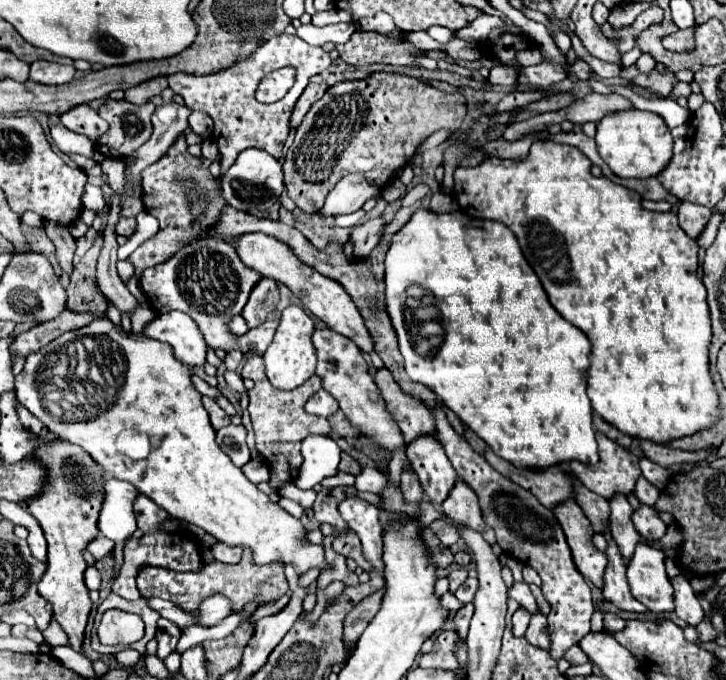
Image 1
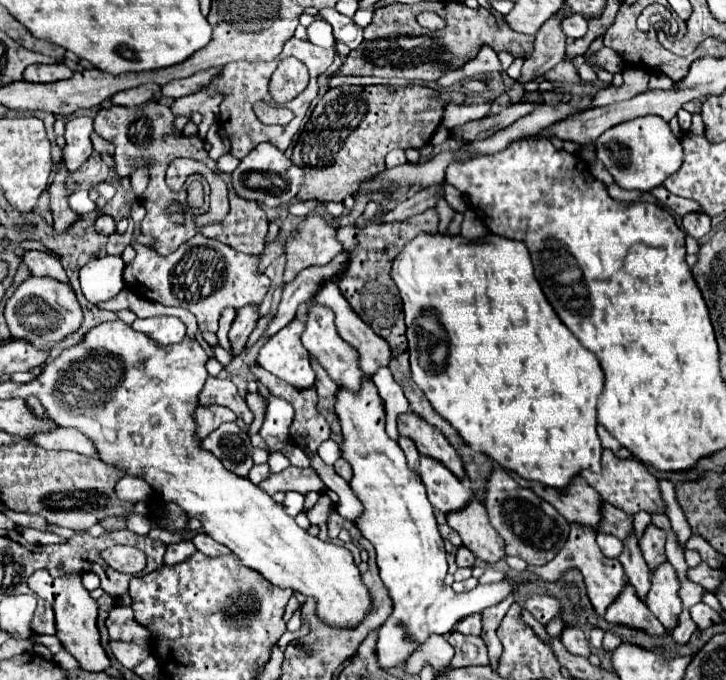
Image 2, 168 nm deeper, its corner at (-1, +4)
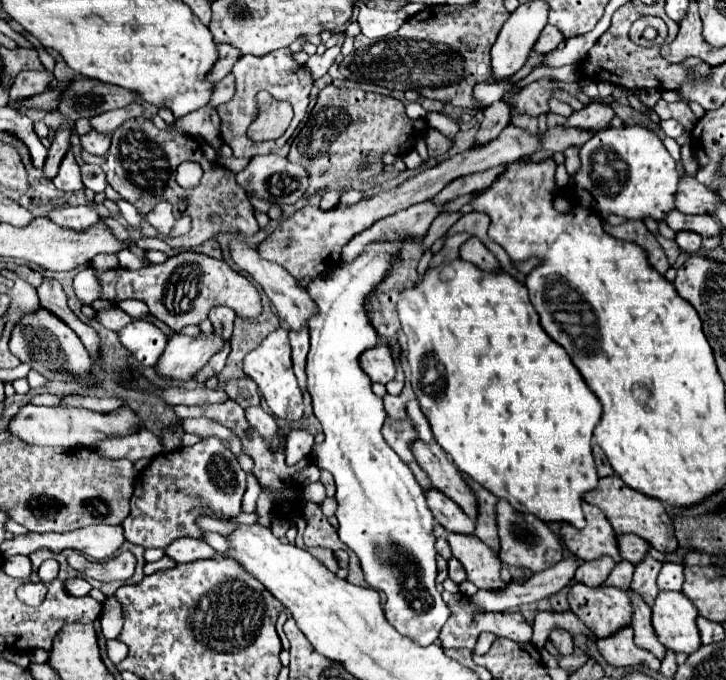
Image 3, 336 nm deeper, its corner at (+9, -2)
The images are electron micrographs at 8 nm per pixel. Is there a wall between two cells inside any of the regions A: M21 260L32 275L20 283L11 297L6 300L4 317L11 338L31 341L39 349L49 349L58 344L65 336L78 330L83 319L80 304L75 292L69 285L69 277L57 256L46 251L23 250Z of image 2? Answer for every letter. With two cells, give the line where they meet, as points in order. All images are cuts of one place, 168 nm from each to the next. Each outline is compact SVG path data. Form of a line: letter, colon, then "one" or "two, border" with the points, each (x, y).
A: two, border (32, 274), (53, 276), (68, 283)

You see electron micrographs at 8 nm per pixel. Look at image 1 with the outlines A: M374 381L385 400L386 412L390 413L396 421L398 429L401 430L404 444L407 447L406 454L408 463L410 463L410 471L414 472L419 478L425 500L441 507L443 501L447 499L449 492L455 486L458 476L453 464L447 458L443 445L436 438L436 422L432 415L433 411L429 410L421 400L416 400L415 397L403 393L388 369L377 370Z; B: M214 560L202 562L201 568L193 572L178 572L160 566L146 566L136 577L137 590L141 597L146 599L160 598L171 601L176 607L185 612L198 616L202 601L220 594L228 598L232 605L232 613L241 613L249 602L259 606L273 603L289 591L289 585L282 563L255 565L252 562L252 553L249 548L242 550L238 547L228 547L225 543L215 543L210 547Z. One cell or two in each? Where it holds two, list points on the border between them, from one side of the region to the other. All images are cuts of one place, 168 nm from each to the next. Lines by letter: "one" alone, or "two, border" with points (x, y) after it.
A: two, border (435, 436), (431, 434), (422, 435), (412, 440), (406, 446)
B: two, border (242, 550), (241, 558), (235, 563), (226, 564), (216, 559), (214, 560)

